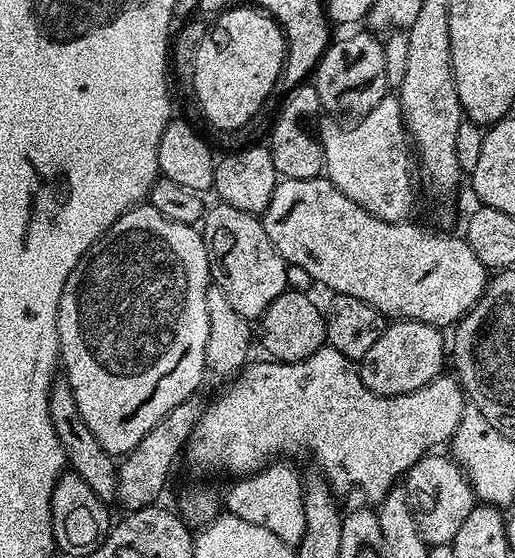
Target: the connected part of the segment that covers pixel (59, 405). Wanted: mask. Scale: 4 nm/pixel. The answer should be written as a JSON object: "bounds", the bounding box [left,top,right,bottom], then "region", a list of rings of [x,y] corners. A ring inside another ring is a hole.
{"bounds":[49,378,117,502],"region":[[[66,378],[56,379],[49,390],[49,418],[53,422],[57,442],[61,442],[61,450],[70,471],[85,478],[89,490],[93,490],[97,498],[105,502],[114,501],[117,490],[116,457],[109,455],[101,446],[101,442],[93,438],[93,430],[85,426],[85,418],[81,418],[81,410],[77,410],[77,398],[73,398],[73,390]]]}

